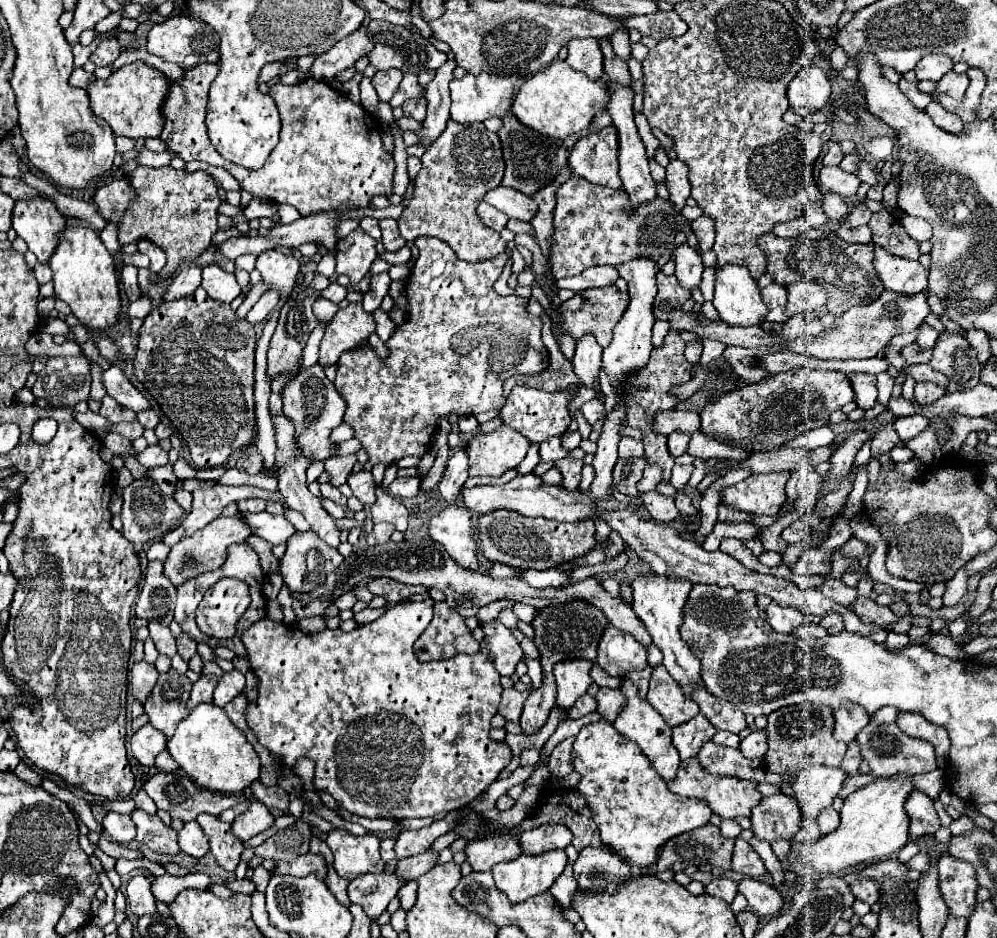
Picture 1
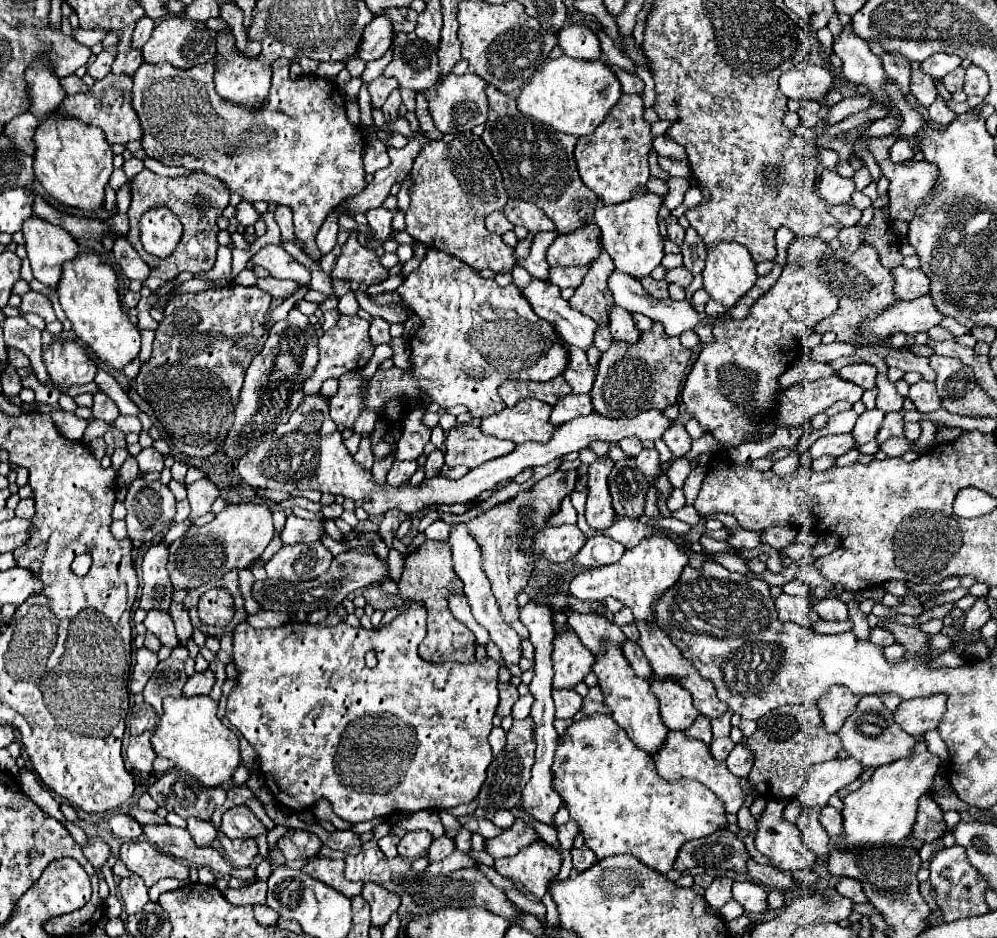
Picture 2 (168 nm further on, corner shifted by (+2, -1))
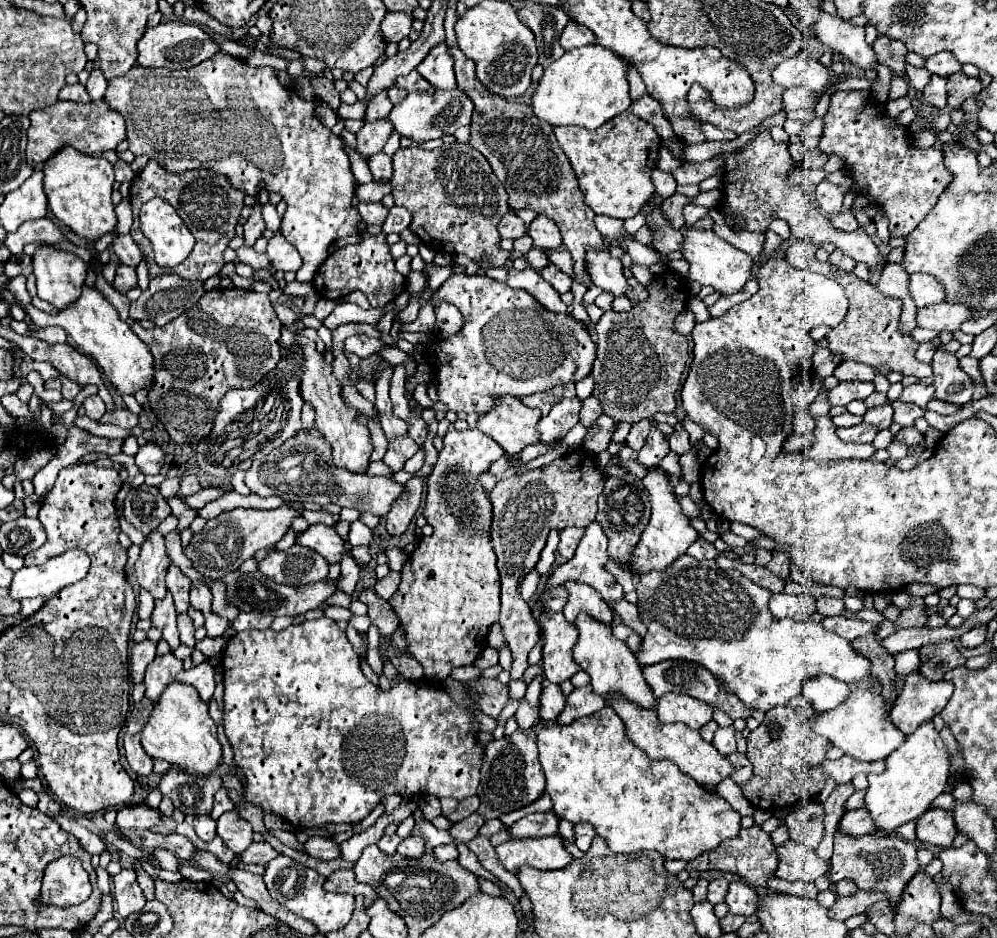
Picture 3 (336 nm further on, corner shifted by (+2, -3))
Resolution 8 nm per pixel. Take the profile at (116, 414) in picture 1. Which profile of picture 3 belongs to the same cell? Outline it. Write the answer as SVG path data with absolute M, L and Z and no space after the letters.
M99 395L87 397L87 399L83 401L83 407L85 407L87 417L93 419L93 421L99 421L99 419L105 415L105 405L103 405L103 401L101 401Z

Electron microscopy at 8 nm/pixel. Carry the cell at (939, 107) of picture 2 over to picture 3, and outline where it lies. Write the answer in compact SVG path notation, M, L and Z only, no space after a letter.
M933 75L929 85L923 89L923 99L937 107L937 109L945 109L947 107L947 89L945 89L945 77Z

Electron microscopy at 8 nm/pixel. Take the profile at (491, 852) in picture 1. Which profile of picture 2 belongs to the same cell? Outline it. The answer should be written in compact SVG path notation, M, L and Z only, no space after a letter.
M515 819L515 823L509 829L505 829L499 837L487 841L485 851L489 855L493 855L493 859L499 859L499 857L515 855L519 849L523 849L535 841L539 841L537 831L531 825L527 825L525 821Z

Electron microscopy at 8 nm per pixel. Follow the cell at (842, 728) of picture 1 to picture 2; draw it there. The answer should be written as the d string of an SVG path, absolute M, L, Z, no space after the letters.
M835 685L835 689L829 689L827 697L821 697L817 701L825 729L829 733L837 733L839 727L845 723L845 719L855 711L859 699L861 697L855 697L855 693L851 693L843 685Z

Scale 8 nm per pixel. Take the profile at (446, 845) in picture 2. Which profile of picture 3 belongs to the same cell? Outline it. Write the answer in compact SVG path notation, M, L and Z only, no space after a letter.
M473 813L471 817L455 823L455 825L449 829L449 835L455 839L455 843L469 843L471 839L475 839L475 835L477 835L479 827L483 825L483 821L485 821L485 819L483 819L481 815Z

